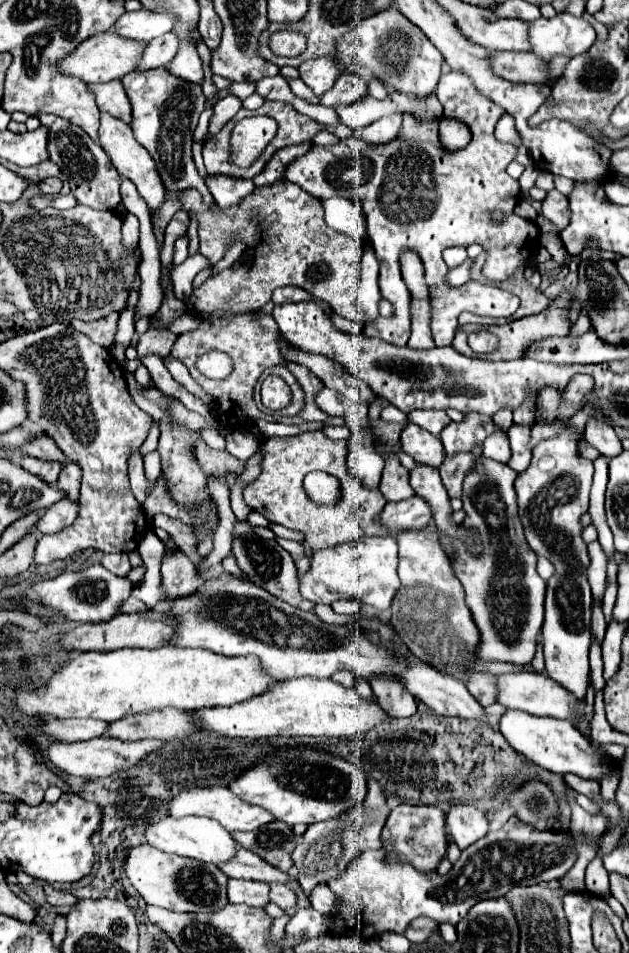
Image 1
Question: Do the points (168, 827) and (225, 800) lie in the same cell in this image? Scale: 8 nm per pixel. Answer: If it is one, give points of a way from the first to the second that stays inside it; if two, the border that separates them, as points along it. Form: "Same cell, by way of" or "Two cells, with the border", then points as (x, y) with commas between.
Two cells, with the border (169, 814), (177, 818), (202, 816), (208, 819), (215, 819), (231, 834)

